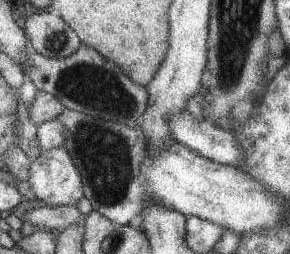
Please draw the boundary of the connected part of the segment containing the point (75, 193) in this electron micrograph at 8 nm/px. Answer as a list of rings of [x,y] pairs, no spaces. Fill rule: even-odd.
[[[65,147],[42,150],[36,161],[31,162],[29,185],[38,200],[50,206],[72,206],[84,195],[80,172]]]

